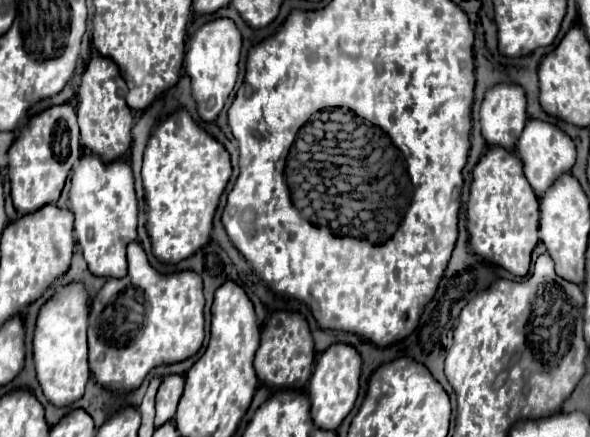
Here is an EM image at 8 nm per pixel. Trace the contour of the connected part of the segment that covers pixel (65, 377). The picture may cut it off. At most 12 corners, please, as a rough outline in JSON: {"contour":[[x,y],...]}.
{"contour":[[62,285],[38,311],[34,365],[56,407],[90,379],[88,291]]}

